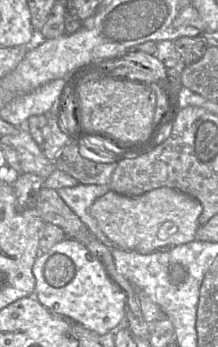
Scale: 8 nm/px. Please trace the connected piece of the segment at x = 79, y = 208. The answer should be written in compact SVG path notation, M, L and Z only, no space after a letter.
M79 183L76 186L59 188L56 191L95 236L97 231L102 230L95 218L90 214L90 208L96 199L109 190L109 185L85 185Z

